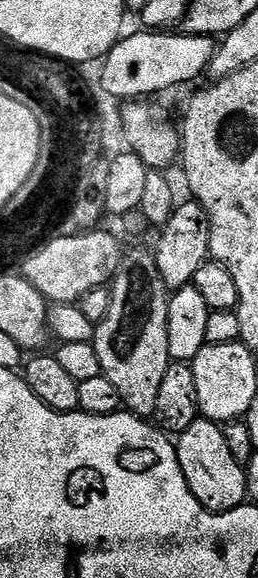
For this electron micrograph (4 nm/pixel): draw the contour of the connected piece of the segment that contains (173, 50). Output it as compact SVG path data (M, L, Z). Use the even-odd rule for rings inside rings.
M144 33L121 38L104 56L98 80L107 92L121 101L140 101L145 97L156 97L159 91L180 87L191 79L207 72L208 64L216 56L218 46L215 38L207 35L185 35L183 33Z

